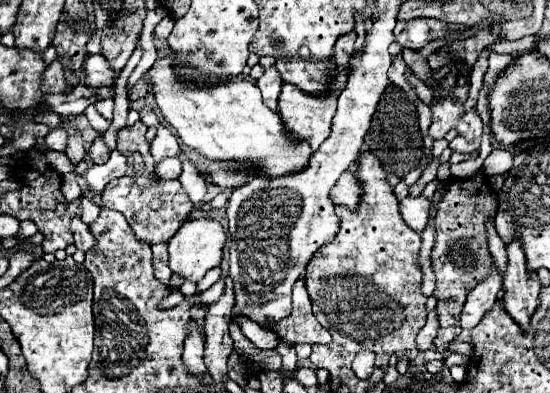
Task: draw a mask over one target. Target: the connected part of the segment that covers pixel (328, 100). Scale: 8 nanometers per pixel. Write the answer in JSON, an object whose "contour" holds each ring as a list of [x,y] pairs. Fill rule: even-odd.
{"contour":[[[346,69],[340,71],[334,79],[332,79],[332,91],[328,95],[324,95],[322,99],[318,97],[312,97],[312,95],[306,95],[302,91],[298,91],[298,87],[294,85],[284,85],[282,87],[282,93],[280,93],[280,99],[278,99],[278,115],[286,127],[286,131],[290,131],[290,137],[292,139],[302,139],[306,143],[310,143],[312,151],[316,151],[330,135],[330,121],[334,117],[334,111],[336,111],[336,99],[338,99],[338,93],[342,91],[342,87],[346,85]]]}

